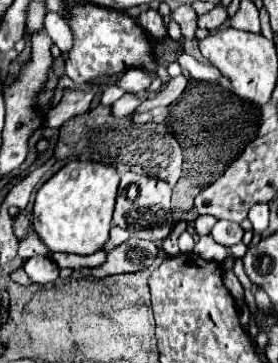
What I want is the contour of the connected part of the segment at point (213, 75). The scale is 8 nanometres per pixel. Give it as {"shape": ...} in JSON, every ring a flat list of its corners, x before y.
{"shape":[[182,53,180,55,180,65,184,69,188,69,192,73,194,79,200,79,200,81,220,81,222,79,222,73,214,67,214,65,206,65,206,63,200,63,196,61,194,57,190,57,188,53]]}

